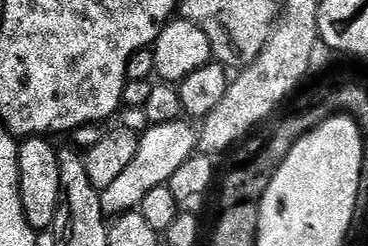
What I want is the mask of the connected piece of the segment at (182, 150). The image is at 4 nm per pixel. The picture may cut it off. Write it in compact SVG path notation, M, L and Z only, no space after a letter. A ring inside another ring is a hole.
M187 120L171 121L154 125L139 134L138 155L130 162L130 167L122 171L122 176L110 187L100 190L102 211L106 215L119 215L139 210L146 191L159 185L167 185L168 180L186 163L186 159L194 156L198 149L198 133L195 128L187 125Z

